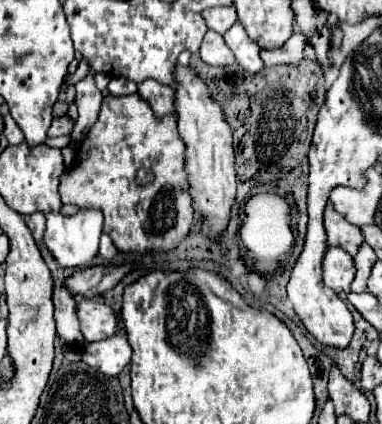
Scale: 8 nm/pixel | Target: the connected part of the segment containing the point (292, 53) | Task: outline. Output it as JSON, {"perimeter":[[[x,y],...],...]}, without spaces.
{"perimeter":[[[294,25],[294,33],[286,41],[286,45],[282,45],[280,49],[262,49],[260,57],[262,57],[266,67],[272,67],[272,65],[298,65],[298,61],[302,61],[302,57],[304,57],[304,47],[306,45],[308,45],[308,41],[300,33],[298,25]]]}

